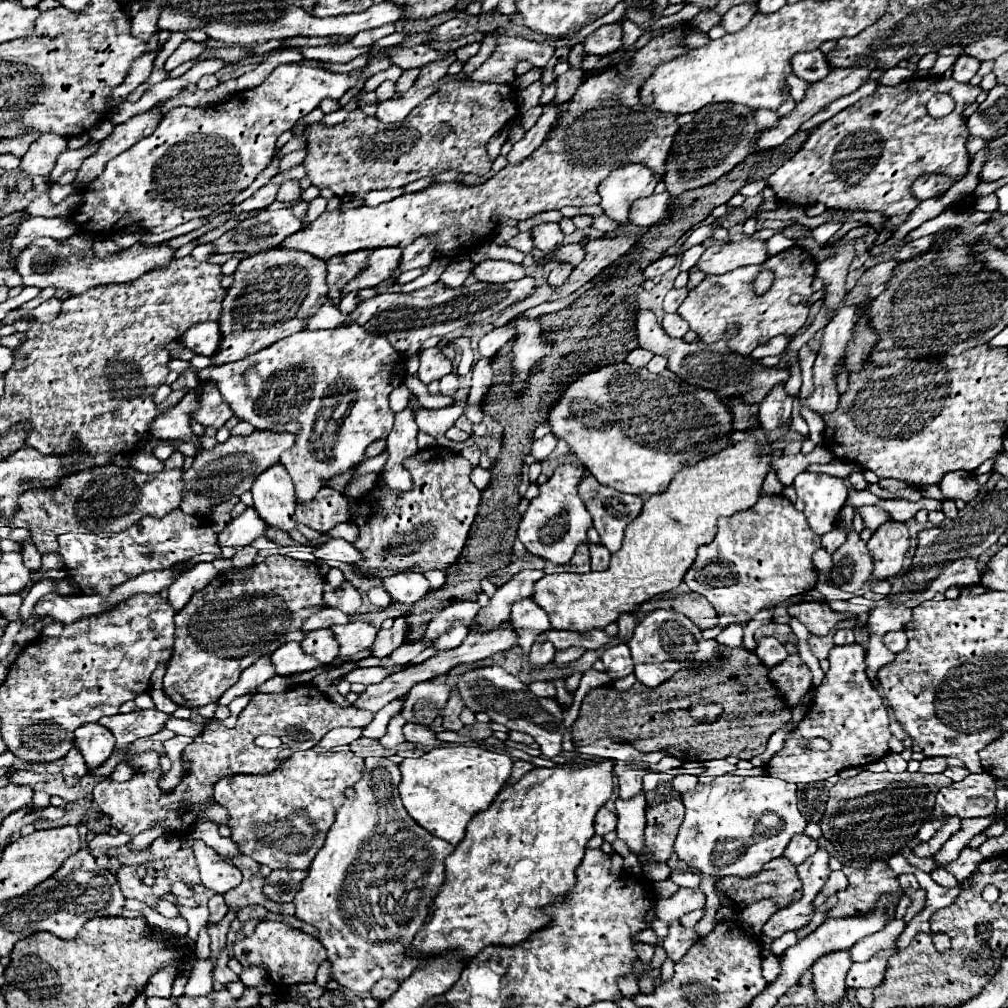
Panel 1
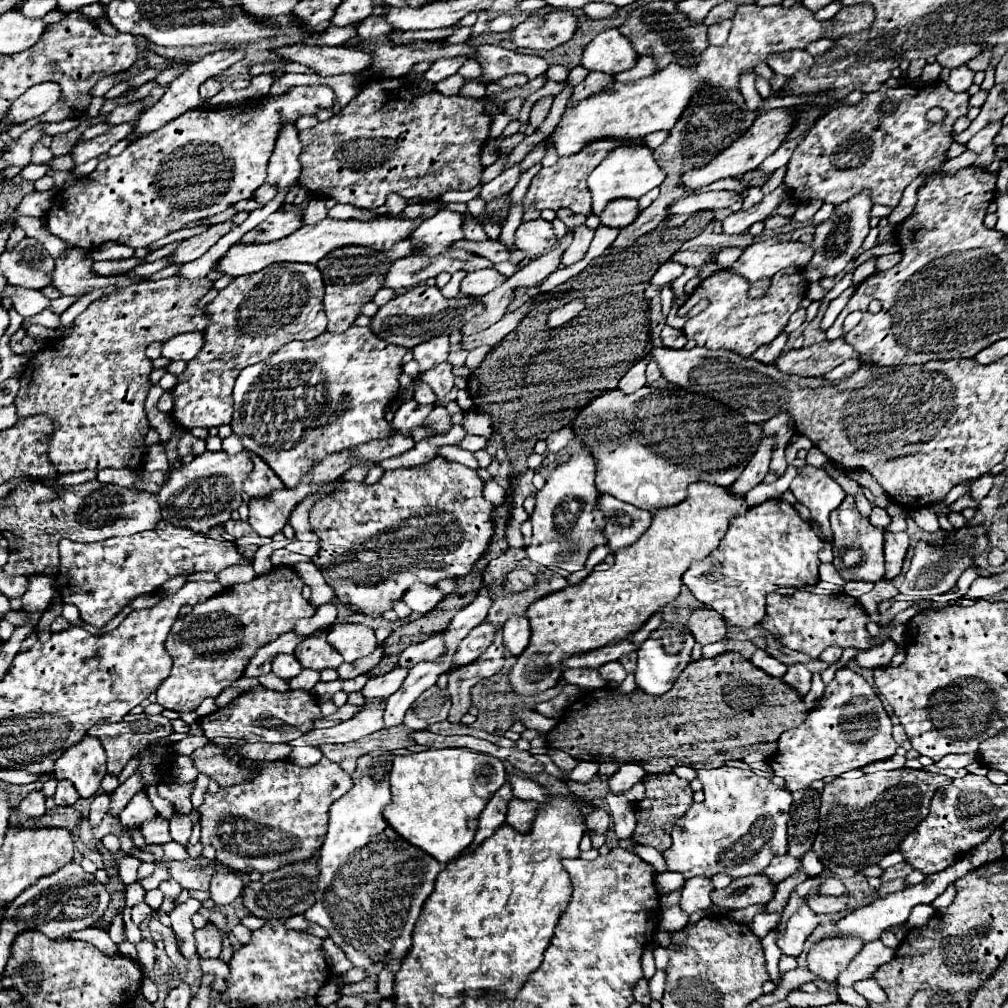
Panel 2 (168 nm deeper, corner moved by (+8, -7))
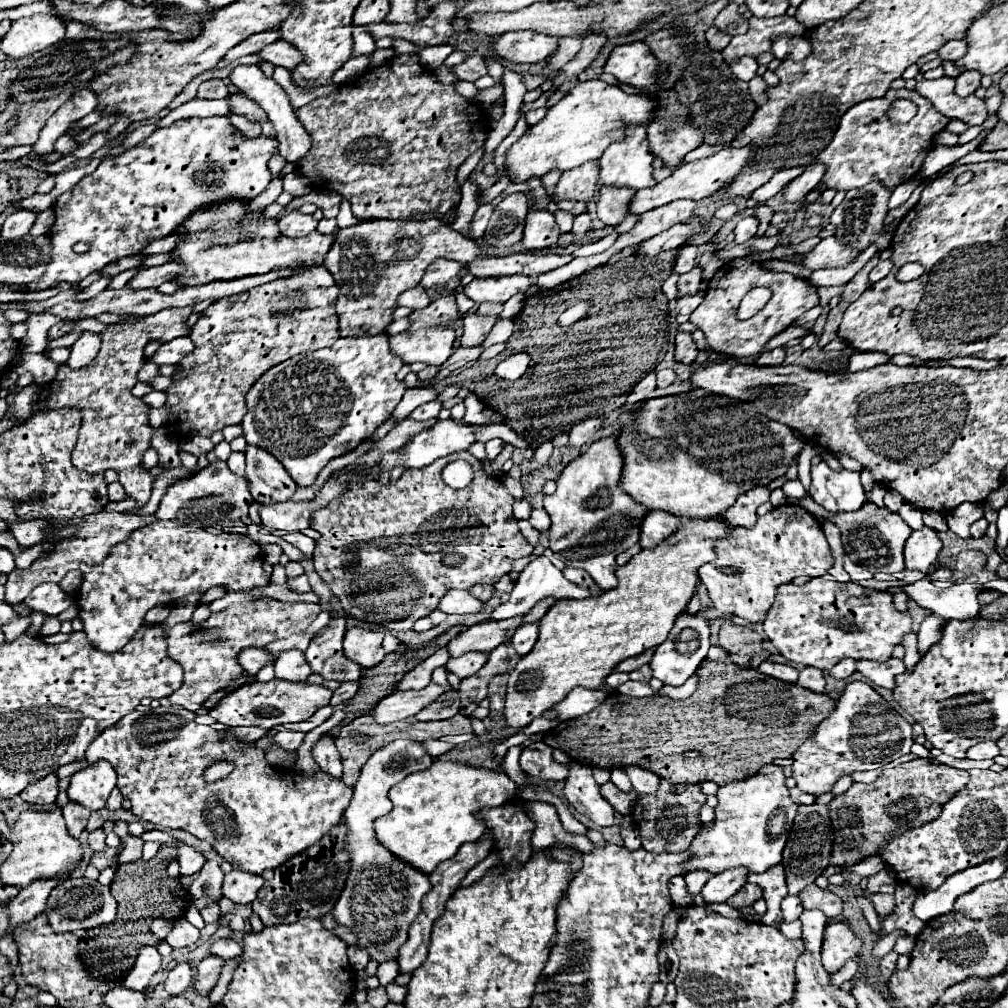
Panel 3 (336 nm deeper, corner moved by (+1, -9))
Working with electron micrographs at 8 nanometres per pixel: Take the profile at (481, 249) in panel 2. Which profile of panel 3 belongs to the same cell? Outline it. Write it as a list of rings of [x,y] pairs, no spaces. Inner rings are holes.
[[[444,218],[428,220],[364,220],[356,226],[338,230],[334,236],[334,246],[328,250],[324,266],[334,276],[340,296],[336,300],[336,314],[340,318],[340,336],[360,336],[360,334],[384,334],[388,324],[394,322],[392,314],[398,308],[396,300],[402,292],[416,288],[426,272],[428,264],[436,258],[452,258],[456,262],[468,264],[480,254],[474,240],[452,230]]]

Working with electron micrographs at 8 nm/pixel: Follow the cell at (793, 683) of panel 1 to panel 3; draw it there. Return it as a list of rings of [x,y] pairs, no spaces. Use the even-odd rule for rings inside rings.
[[[804,666],[800,670],[800,678],[798,678],[796,684],[802,686],[802,688],[808,688],[812,692],[824,692],[824,686],[826,686],[824,672],[818,670],[818,668],[812,668],[812,666]]]

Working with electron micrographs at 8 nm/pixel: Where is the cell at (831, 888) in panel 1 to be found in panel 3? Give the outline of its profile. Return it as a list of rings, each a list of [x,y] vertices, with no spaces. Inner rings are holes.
[[[864,892],[864,896],[874,904],[876,912],[884,918],[886,914],[892,914],[894,912],[894,896],[890,894],[868,894]]]

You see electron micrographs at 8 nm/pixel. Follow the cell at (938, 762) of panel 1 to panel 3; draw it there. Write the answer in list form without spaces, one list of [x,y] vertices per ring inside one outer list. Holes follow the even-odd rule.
[[[994,740],[980,742],[968,750],[968,758],[972,758],[972,760],[986,760],[986,758],[994,758],[998,754],[1000,754],[1000,750],[998,750]]]

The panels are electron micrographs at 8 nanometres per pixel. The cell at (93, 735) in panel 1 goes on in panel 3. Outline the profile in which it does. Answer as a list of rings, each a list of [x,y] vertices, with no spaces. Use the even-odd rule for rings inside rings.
[[[102,760],[72,776],[68,798],[70,802],[78,802],[88,810],[100,810],[104,808],[114,788],[116,788],[116,772]]]

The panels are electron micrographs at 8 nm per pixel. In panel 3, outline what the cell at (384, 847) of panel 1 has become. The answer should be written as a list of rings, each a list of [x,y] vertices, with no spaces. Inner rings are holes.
[[[394,740],[384,748],[376,750],[370,760],[362,766],[360,778],[354,786],[354,796],[350,806],[344,812],[344,822],[348,826],[346,852],[350,854],[352,870],[346,880],[346,888],[342,890],[334,916],[340,924],[354,930],[358,936],[358,946],[366,948],[370,958],[378,962],[394,960],[398,956],[398,948],[408,940],[408,928],[414,918],[420,914],[422,898],[432,890],[432,884],[426,874],[406,866],[398,858],[394,858],[374,836],[374,818],[384,816],[392,810],[392,802],[388,800],[388,790],[406,778],[412,772],[420,772],[430,768],[432,756],[420,742],[414,740]],[[350,886],[356,888],[356,896],[350,898]]]

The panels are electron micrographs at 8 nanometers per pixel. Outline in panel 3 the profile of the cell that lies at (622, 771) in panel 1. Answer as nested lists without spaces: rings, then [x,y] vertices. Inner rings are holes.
[[[626,766],[624,772],[628,774],[630,782],[632,782],[632,788],[638,792],[638,794],[654,794],[658,790],[658,784],[660,784],[660,778],[650,772],[650,770],[644,770],[640,766]]]

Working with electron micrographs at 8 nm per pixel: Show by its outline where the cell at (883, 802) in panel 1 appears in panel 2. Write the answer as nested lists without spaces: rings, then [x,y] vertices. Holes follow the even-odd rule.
[[[889,770],[865,774],[857,780],[835,778],[821,792],[819,832],[813,852],[835,876],[847,878],[877,864],[883,856],[895,852],[903,838],[927,816],[933,794],[947,786],[949,778],[927,770]]]

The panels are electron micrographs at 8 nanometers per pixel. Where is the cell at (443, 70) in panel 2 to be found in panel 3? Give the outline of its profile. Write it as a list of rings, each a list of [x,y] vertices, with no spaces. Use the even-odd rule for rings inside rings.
[[[470,56],[470,58],[466,58],[466,62],[454,66],[454,72],[460,80],[476,82],[480,76],[488,74],[488,68],[486,68],[486,60],[482,56]]]

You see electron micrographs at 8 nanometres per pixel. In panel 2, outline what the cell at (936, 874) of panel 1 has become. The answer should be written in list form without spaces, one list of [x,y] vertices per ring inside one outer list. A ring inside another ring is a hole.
[[[963,858],[957,864],[953,864],[951,868],[945,868],[943,872],[935,872],[935,876],[929,876],[925,882],[915,884],[915,886],[907,886],[907,888],[903,888],[899,892],[893,892],[893,894],[887,894],[887,896],[881,896],[875,902],[871,902],[869,906],[857,908],[851,914],[847,914],[841,920],[837,920],[835,922],[835,926],[837,926],[835,936],[839,936],[839,938],[861,938],[863,942],[873,942],[883,934],[885,928],[903,924],[909,918],[909,912],[911,912],[911,908],[915,904],[931,904],[941,892],[945,892],[945,888],[951,882],[959,880],[961,876],[965,876],[971,870],[973,870],[973,864],[969,862],[969,858]]]

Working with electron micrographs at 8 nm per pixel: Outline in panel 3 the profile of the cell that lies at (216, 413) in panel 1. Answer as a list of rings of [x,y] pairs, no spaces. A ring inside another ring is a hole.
[[[314,266],[302,270],[300,274],[284,280],[276,280],[248,292],[222,298],[210,304],[202,318],[192,326],[190,338],[196,344],[194,352],[178,362],[178,372],[172,376],[172,386],[166,392],[166,406],[170,410],[170,426],[176,428],[182,436],[212,436],[216,430],[224,426],[240,424],[246,416],[246,394],[250,386],[266,372],[270,366],[284,362],[296,354],[320,350],[332,346],[338,334],[338,316],[334,312],[334,304],[338,298],[338,286],[332,274],[324,266]]]

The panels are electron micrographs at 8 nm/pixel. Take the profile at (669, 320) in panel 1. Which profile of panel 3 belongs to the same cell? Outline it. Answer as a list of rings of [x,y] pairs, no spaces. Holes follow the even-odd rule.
[[[678,332],[676,334],[676,360],[682,364],[692,364],[698,356],[698,346],[692,340],[692,334]]]

